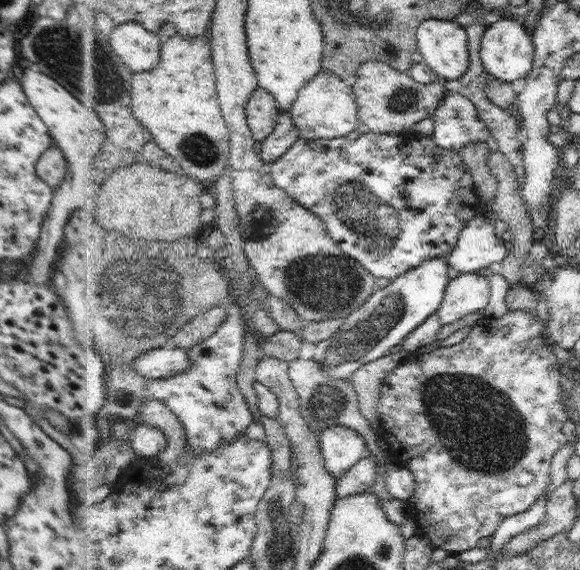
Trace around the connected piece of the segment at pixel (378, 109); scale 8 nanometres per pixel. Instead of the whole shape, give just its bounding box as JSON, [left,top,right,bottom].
[354,61,451,134]

